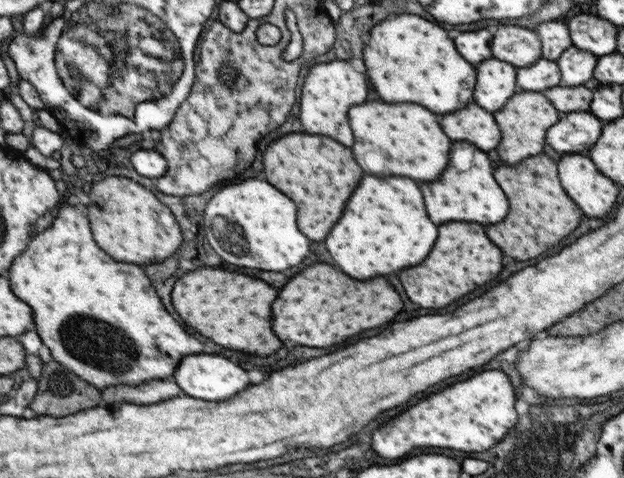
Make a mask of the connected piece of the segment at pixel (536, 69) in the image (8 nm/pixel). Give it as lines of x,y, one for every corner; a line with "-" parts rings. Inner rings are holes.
538,60
530,68
518,68
518,86
522,90
542,92
556,84
560,85
560,70
556,62

